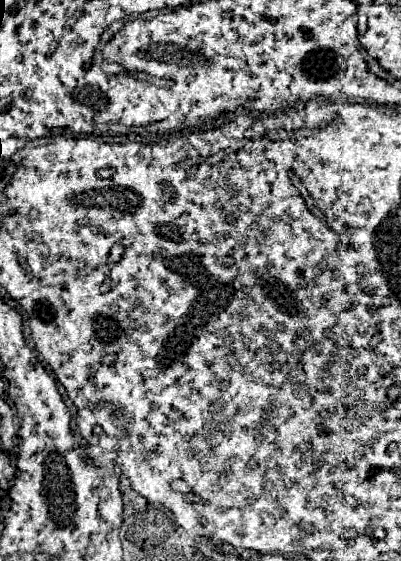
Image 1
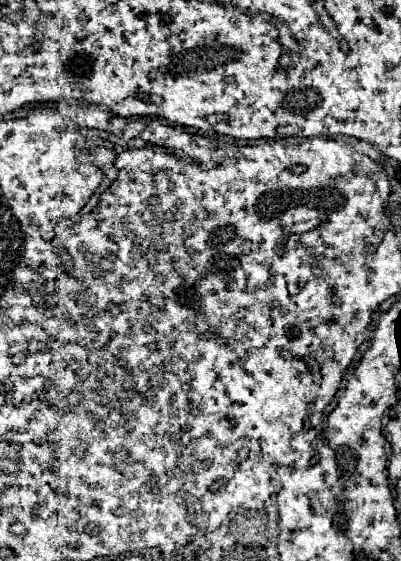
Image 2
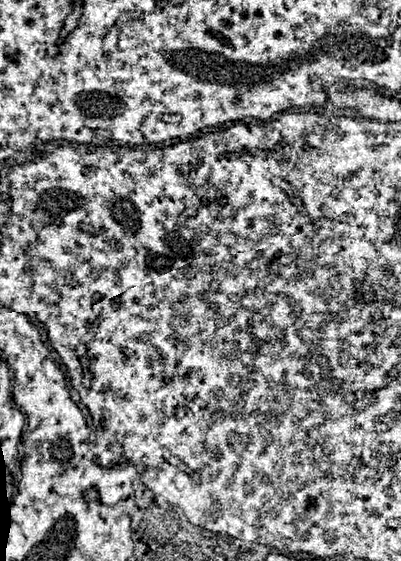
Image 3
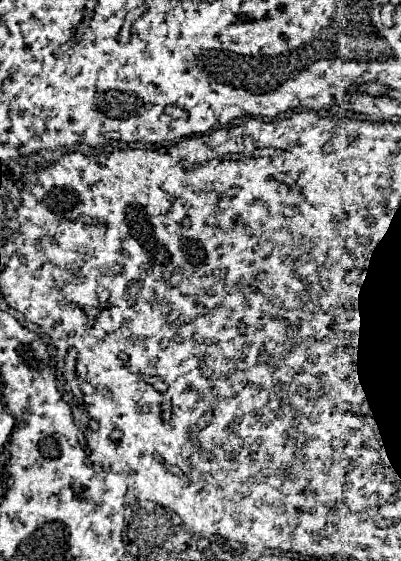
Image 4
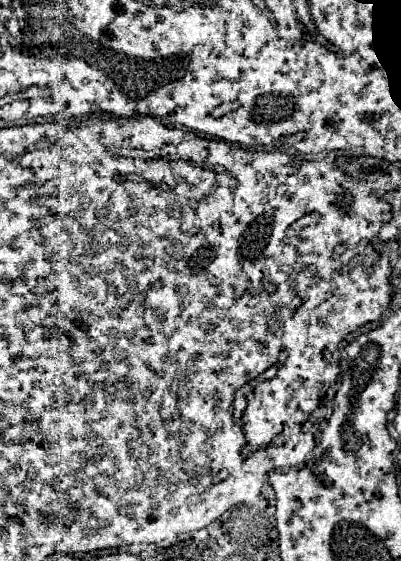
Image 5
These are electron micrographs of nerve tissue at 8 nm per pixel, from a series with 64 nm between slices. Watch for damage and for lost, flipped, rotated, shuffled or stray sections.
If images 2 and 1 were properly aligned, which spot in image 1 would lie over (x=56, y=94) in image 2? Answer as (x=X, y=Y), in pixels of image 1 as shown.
(x=344, y=94)

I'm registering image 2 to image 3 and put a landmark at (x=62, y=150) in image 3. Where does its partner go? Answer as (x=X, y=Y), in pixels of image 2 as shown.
(x=329, y=147)

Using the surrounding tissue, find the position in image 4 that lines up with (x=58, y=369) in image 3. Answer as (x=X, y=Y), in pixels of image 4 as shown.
(x=49, y=372)

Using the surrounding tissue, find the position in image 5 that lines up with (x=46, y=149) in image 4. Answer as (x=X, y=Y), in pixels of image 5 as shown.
(x=354, y=149)

